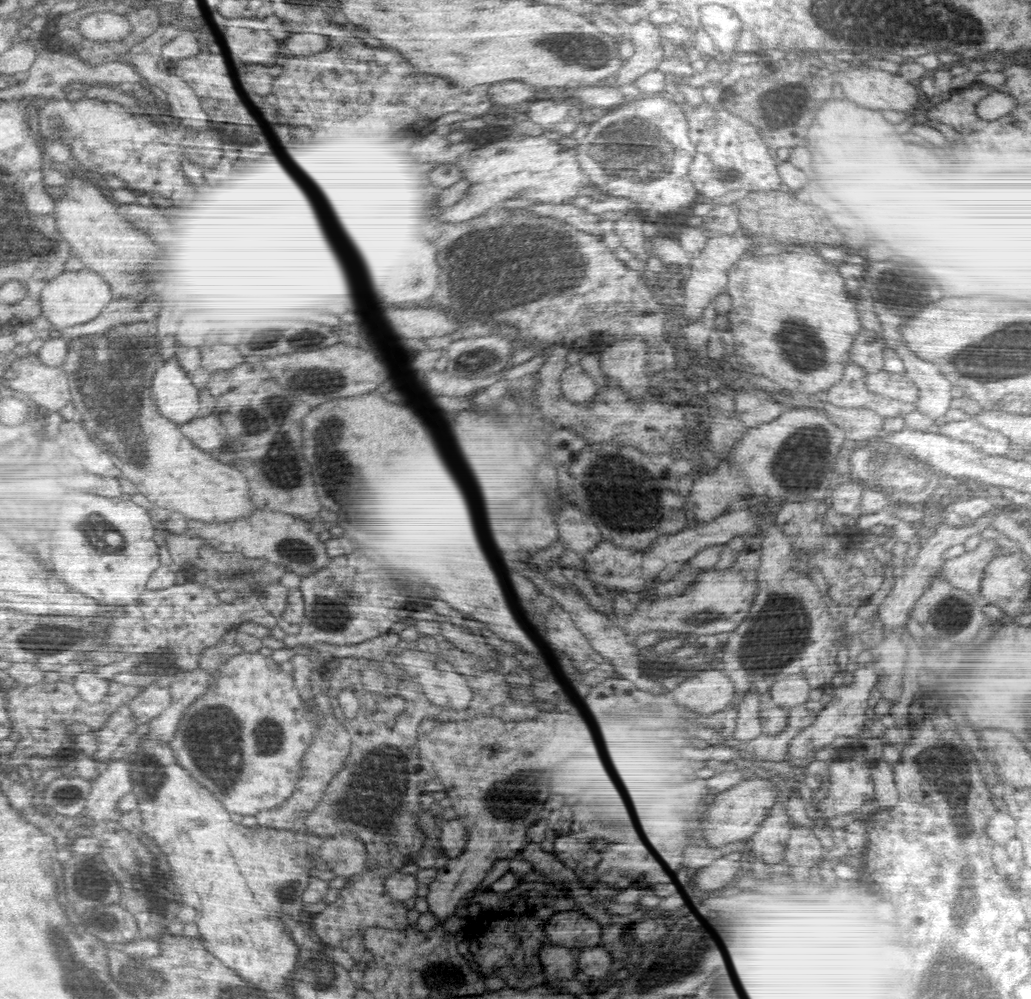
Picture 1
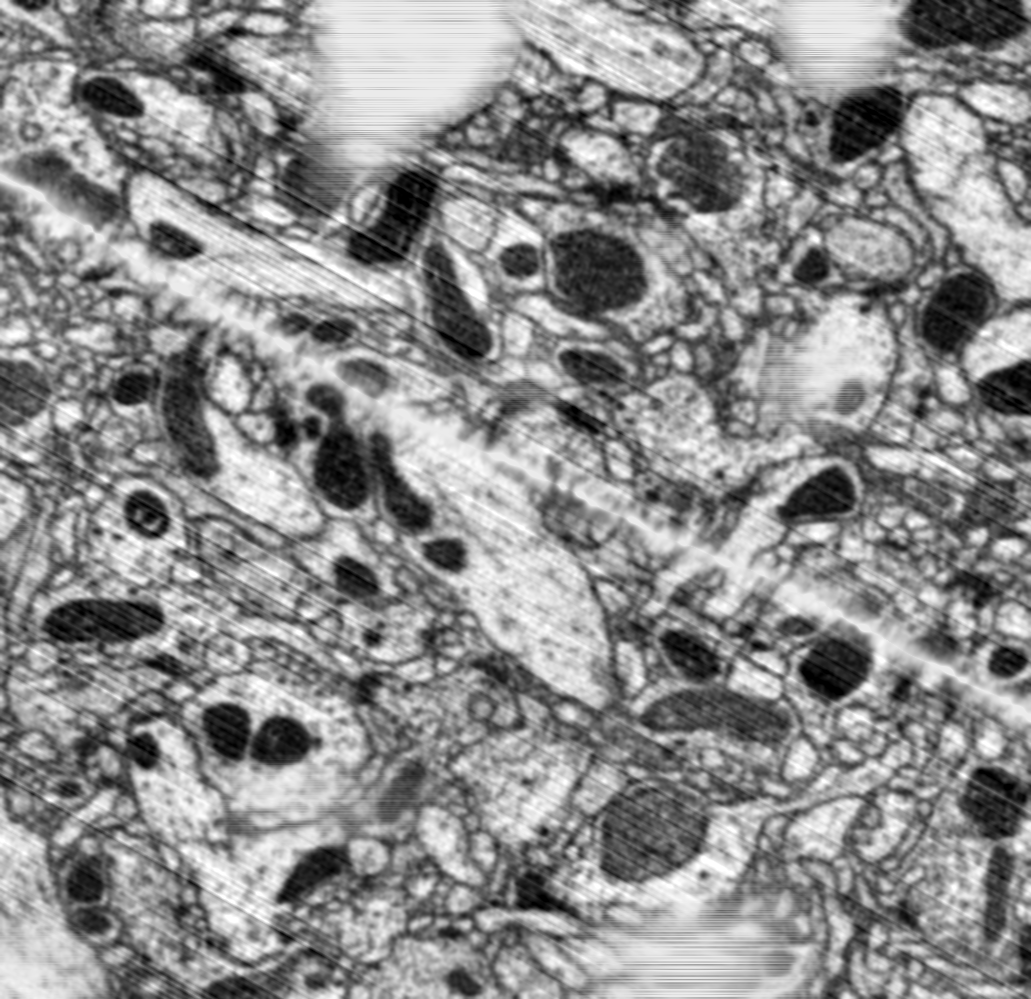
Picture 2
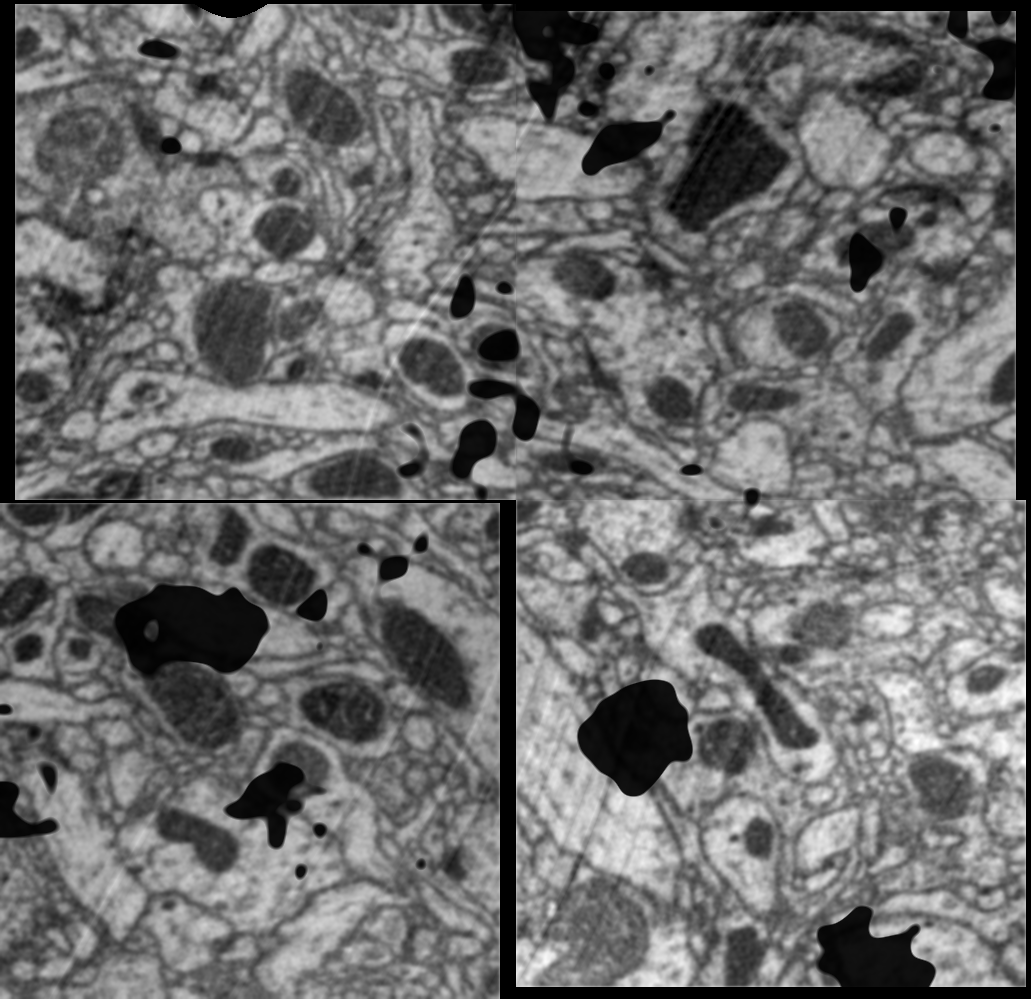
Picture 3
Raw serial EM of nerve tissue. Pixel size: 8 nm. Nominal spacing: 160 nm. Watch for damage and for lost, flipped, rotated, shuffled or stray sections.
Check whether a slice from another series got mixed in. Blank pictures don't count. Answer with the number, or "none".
none

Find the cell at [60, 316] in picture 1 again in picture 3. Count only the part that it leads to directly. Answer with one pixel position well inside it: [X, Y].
[79, 426]

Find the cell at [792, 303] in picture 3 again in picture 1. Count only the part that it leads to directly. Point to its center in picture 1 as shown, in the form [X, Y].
[775, 218]

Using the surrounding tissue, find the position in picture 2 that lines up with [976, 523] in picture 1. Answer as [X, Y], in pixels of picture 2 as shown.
[1014, 562]

